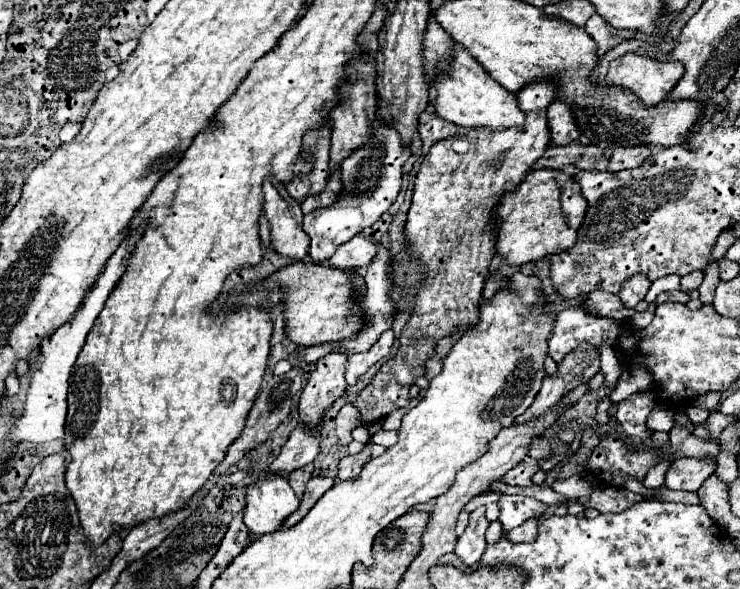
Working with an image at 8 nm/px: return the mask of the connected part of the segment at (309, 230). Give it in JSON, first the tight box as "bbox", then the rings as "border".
{"bbox":[304,120,410,262],"border":[[[380,120],[372,124],[374,134],[372,140],[364,148],[358,148],[348,160],[342,164],[342,184],[344,192],[340,194],[338,202],[330,208],[320,208],[304,216],[304,232],[310,236],[308,256],[314,262],[328,260],[340,244],[350,240],[352,236],[360,234],[366,226],[374,224],[396,200],[400,186],[402,186],[402,166],[410,156],[410,148],[404,148],[400,136],[394,128],[384,126]]]}

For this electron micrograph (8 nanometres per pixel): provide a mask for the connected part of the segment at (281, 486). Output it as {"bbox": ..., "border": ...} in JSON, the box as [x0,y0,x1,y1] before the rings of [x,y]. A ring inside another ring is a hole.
{"bbox":[244,474,300,534],"border":[[[262,474],[260,480],[248,488],[246,500],[244,524],[250,534],[272,534],[280,530],[284,520],[300,506],[288,480],[270,474]]]}

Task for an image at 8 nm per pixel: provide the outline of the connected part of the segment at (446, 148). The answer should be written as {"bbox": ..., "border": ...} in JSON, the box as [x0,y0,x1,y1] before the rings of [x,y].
{"bbox":[354,82,556,422],"border":[[[534,82],[522,88],[516,98],[520,104],[520,110],[526,114],[524,124],[508,130],[488,132],[486,128],[474,128],[468,136],[468,152],[458,154],[452,144],[456,138],[446,138],[442,142],[436,142],[430,150],[430,154],[424,158],[420,172],[416,176],[414,186],[414,198],[412,206],[408,210],[408,222],[406,222],[406,240],[410,244],[412,256],[428,270],[426,280],[422,282],[422,288],[416,294],[416,306],[412,312],[410,322],[404,326],[400,336],[400,348],[398,352],[378,370],[370,386],[366,386],[358,396],[354,406],[360,410],[364,422],[380,422],[388,412],[406,408],[410,398],[408,390],[410,384],[414,384],[416,376],[424,376],[426,360],[434,354],[434,346],[440,338],[450,336],[460,330],[460,324],[476,324],[480,318],[480,303],[482,298],[482,286],[486,282],[486,276],[490,274],[490,260],[496,254],[496,220],[494,210],[500,204],[500,198],[506,192],[514,192],[526,178],[526,172],[532,168],[532,164],[544,154],[550,142],[550,132],[546,126],[546,108],[554,102],[556,94],[554,82]]]}

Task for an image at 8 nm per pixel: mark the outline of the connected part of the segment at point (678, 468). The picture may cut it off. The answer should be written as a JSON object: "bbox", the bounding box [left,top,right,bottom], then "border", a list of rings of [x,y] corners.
{"bbox":[666,458,716,492],"border":[[[678,458],[666,472],[666,486],[670,490],[696,492],[702,482],[716,472],[716,458]]]}

